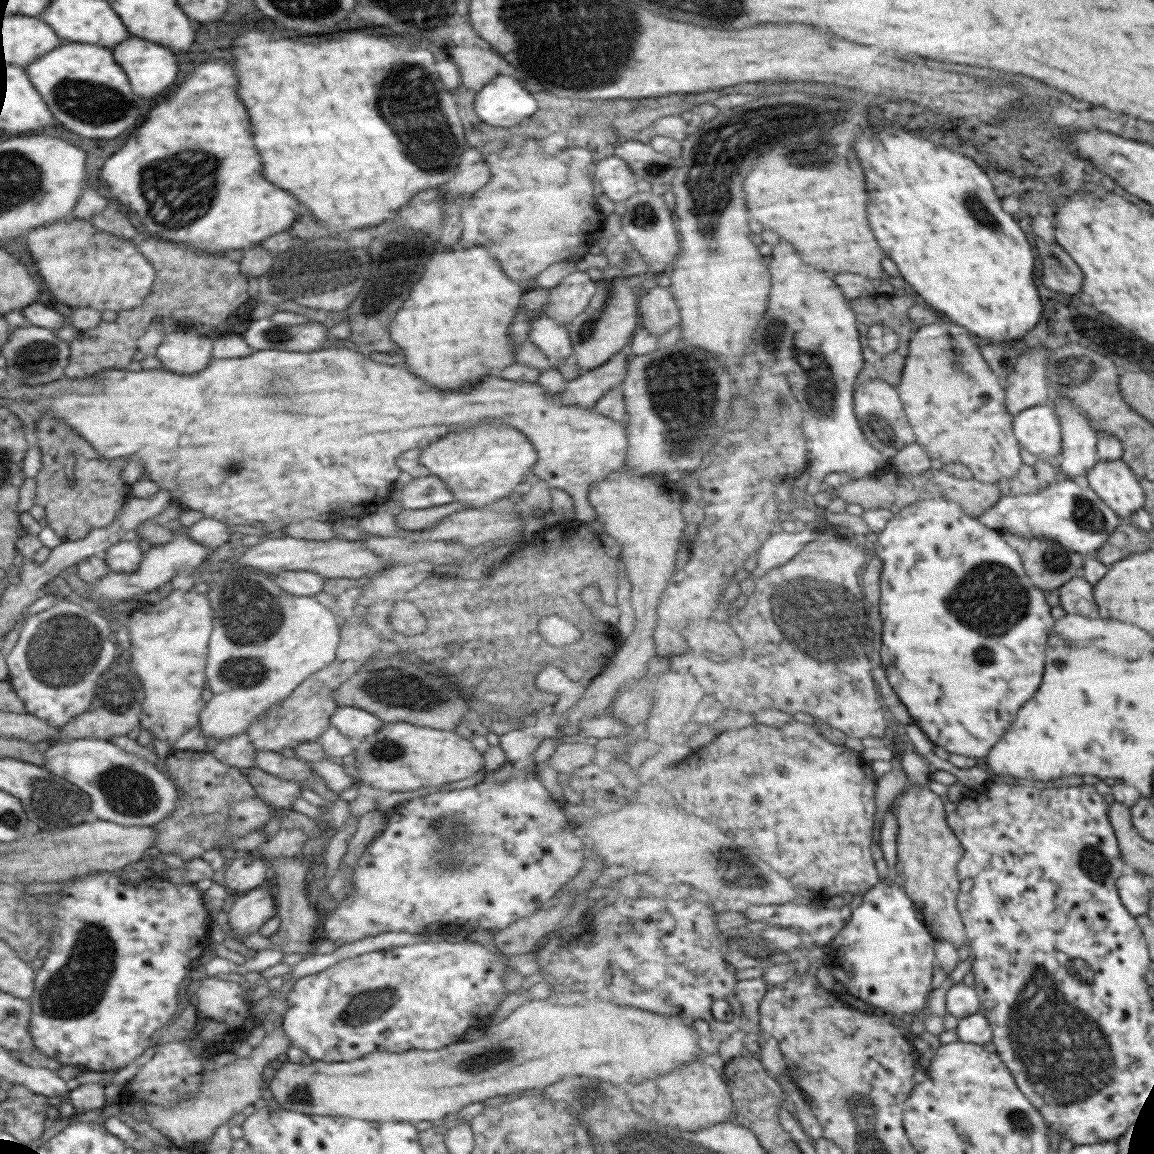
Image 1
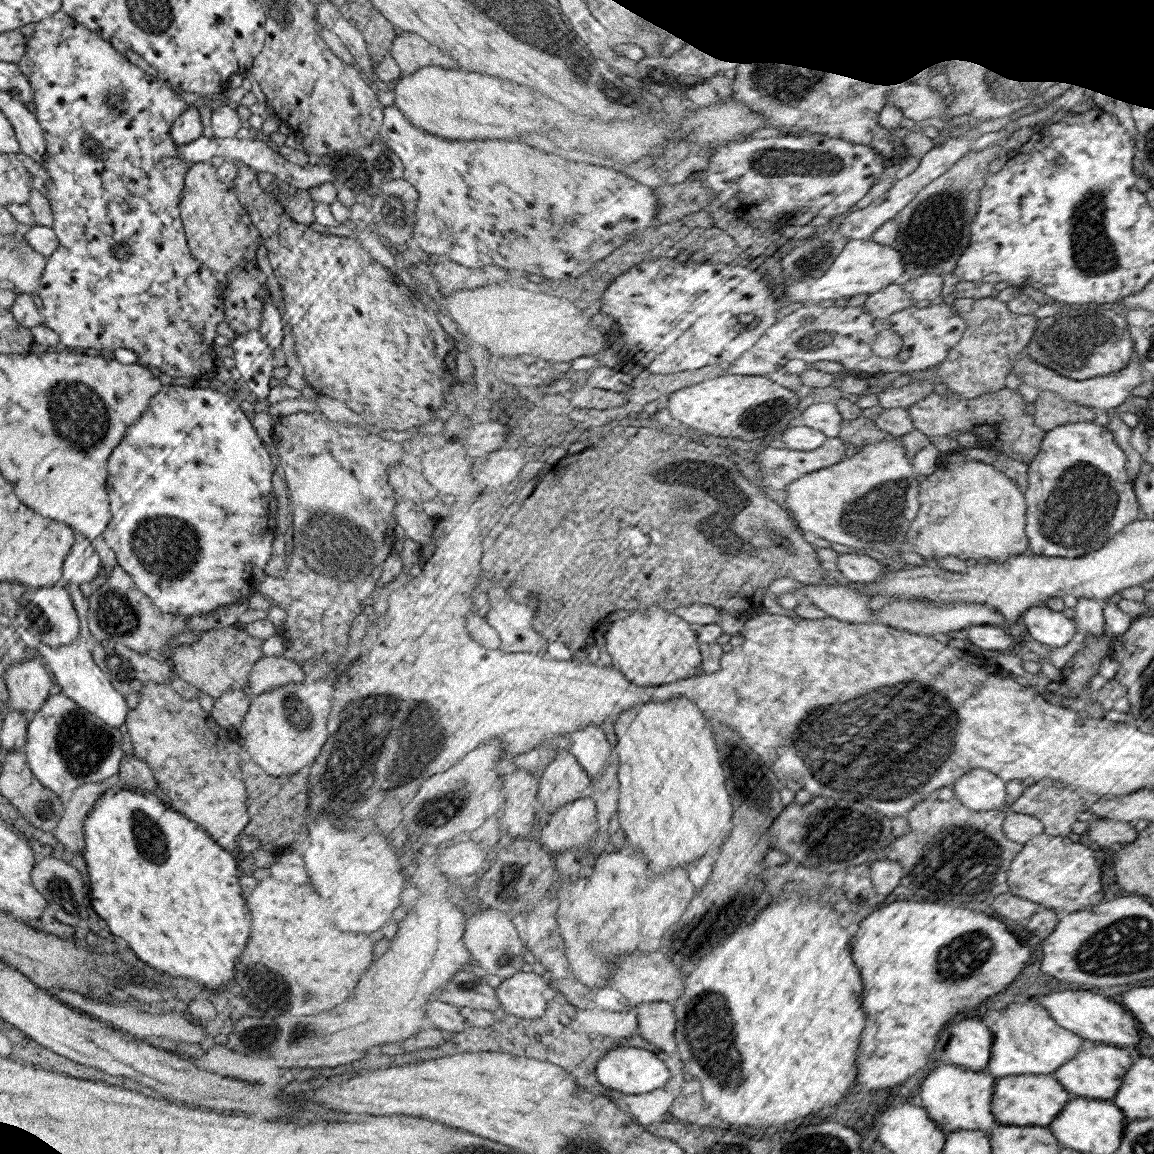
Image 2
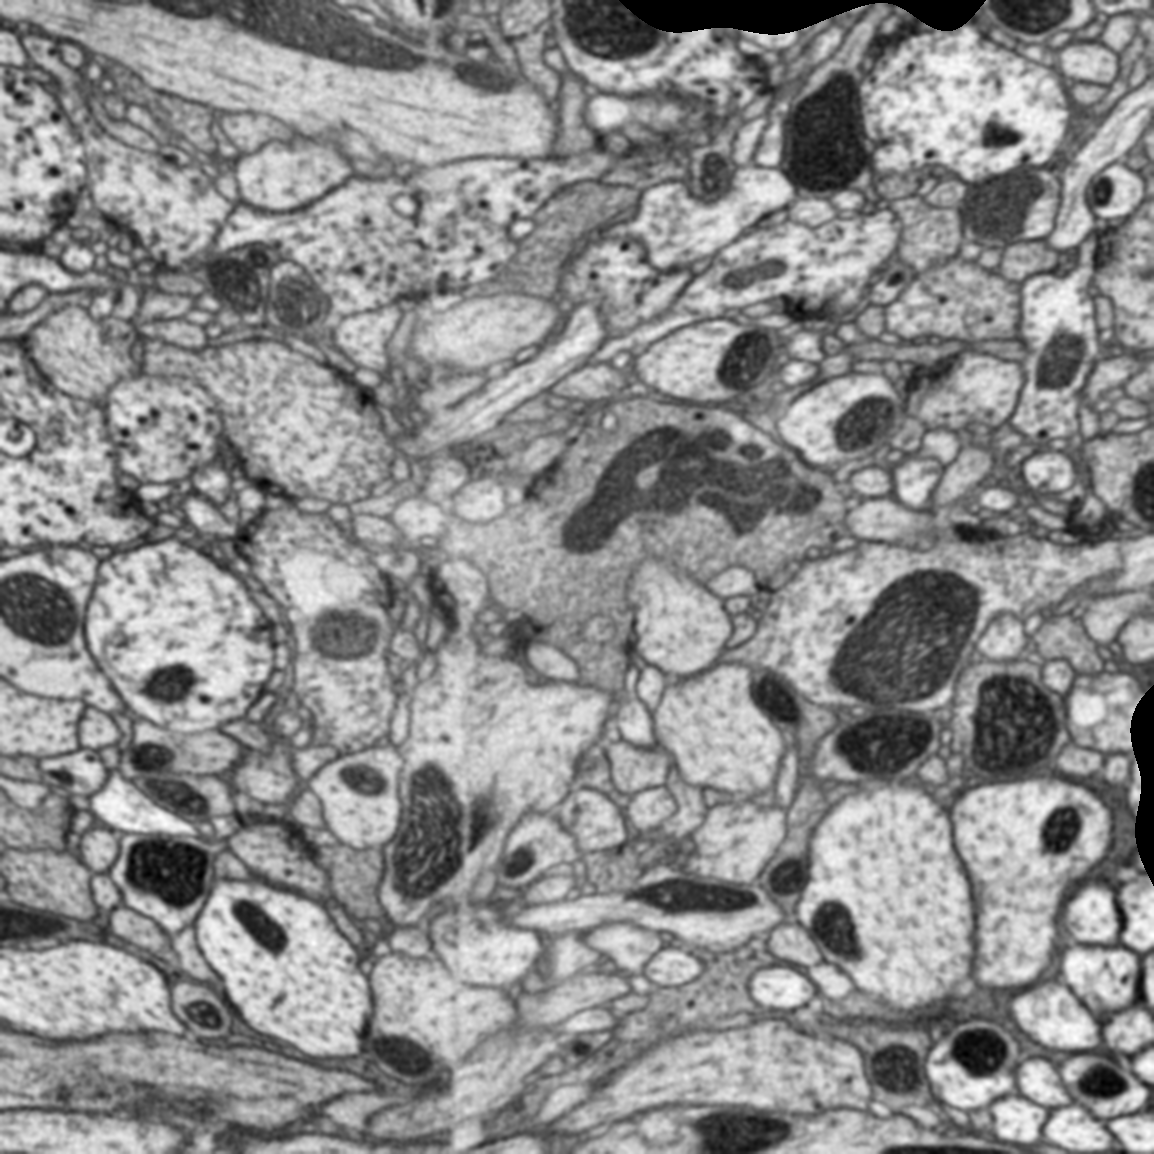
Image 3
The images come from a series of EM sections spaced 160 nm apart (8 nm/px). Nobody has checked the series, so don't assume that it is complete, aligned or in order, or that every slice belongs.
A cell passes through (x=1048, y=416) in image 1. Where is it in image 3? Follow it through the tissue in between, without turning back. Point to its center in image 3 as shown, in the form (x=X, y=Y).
(x=122, y=807)

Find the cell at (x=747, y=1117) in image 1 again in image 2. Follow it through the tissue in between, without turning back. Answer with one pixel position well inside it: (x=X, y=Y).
(x=379, y=35)

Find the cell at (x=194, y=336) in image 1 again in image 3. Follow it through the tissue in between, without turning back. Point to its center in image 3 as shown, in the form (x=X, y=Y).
(x=1007, y=640)

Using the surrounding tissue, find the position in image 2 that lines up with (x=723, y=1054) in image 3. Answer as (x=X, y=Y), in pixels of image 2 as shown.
(x=544, y=1105)

